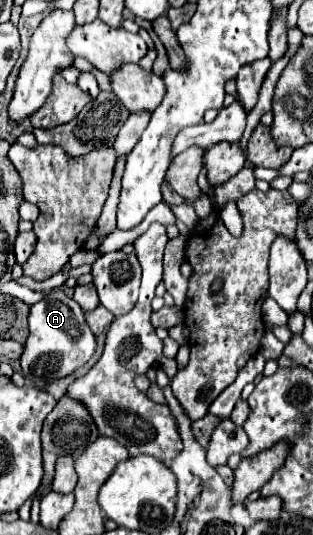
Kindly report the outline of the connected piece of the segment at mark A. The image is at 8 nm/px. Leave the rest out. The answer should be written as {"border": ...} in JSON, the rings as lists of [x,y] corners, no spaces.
{"border":[[[62,290],[48,292],[42,302],[30,308],[28,328],[30,328],[30,336],[24,344],[20,362],[22,362],[22,374],[26,382],[36,388],[44,388],[50,382],[66,378],[68,374],[84,366],[96,350],[96,336],[88,328],[82,308],[72,298],[68,298]]]}

